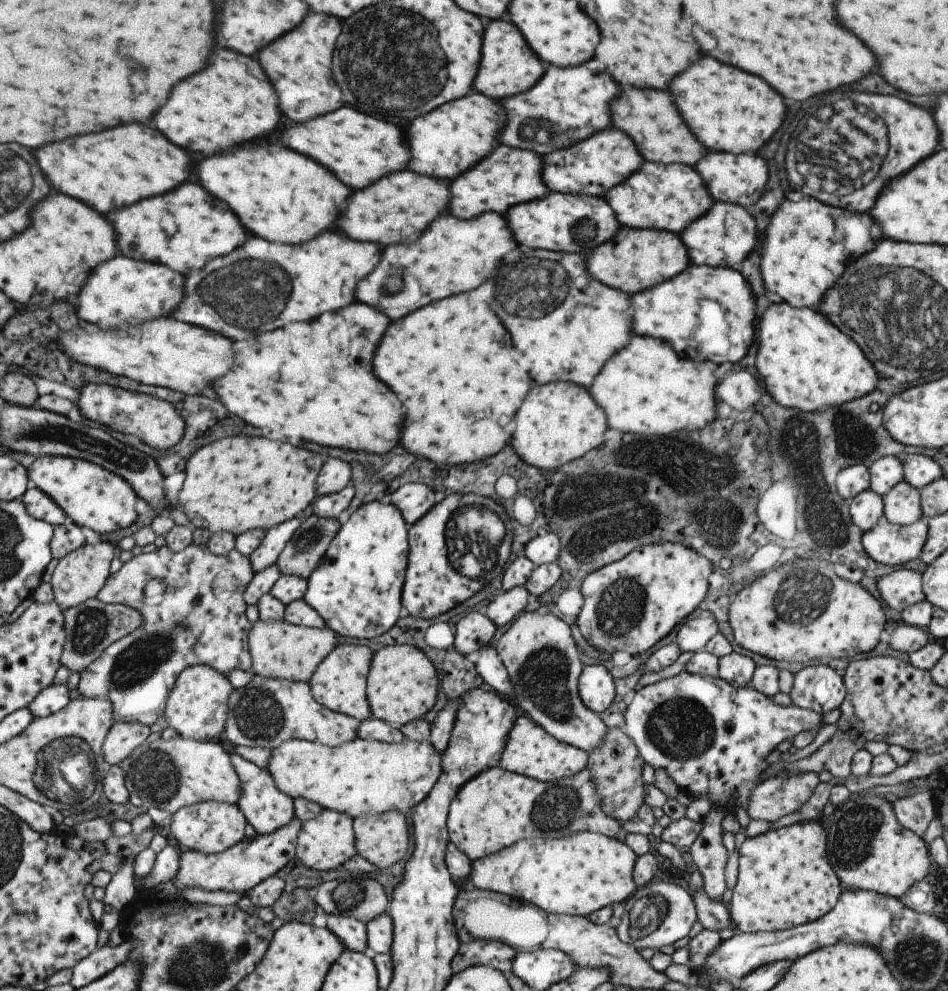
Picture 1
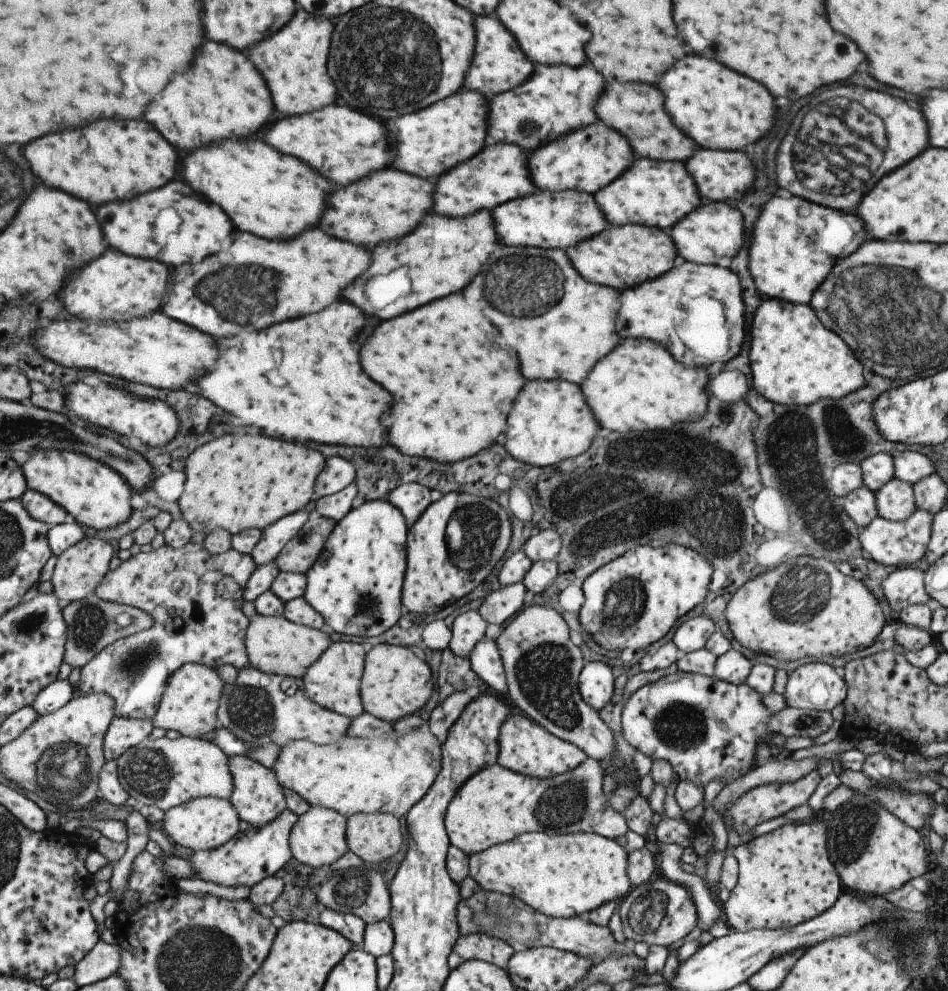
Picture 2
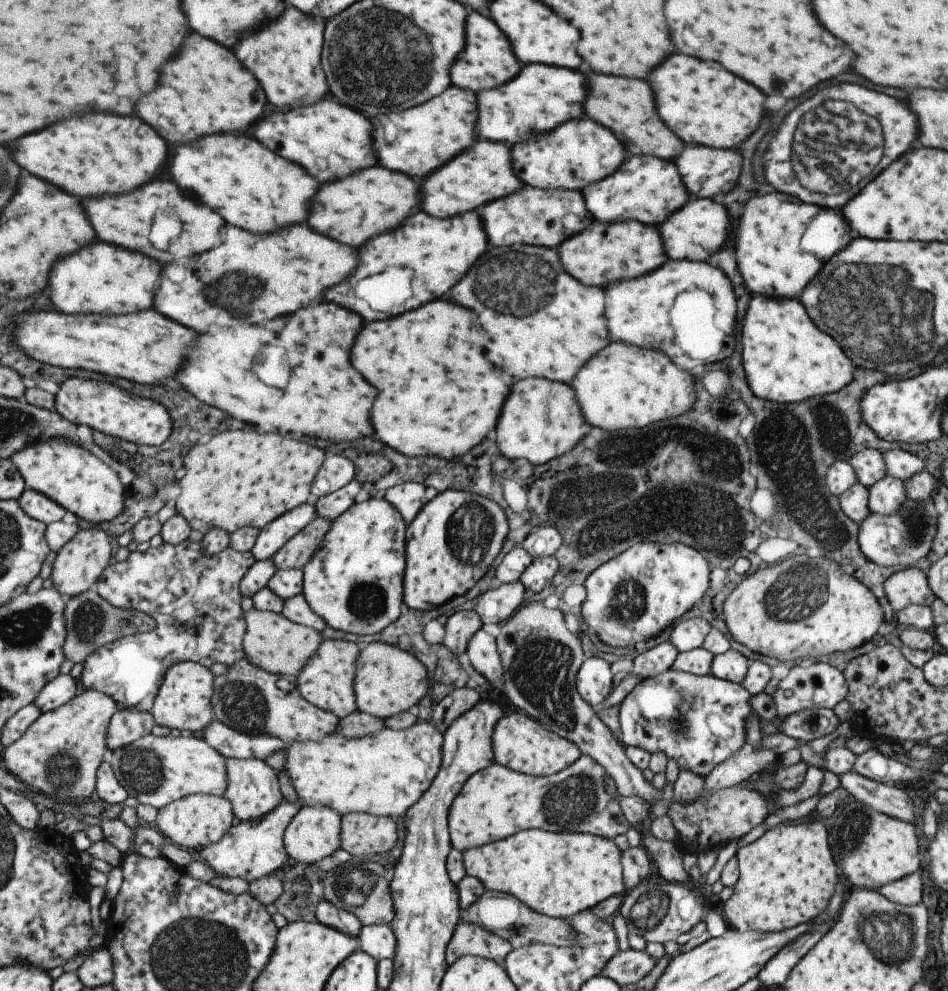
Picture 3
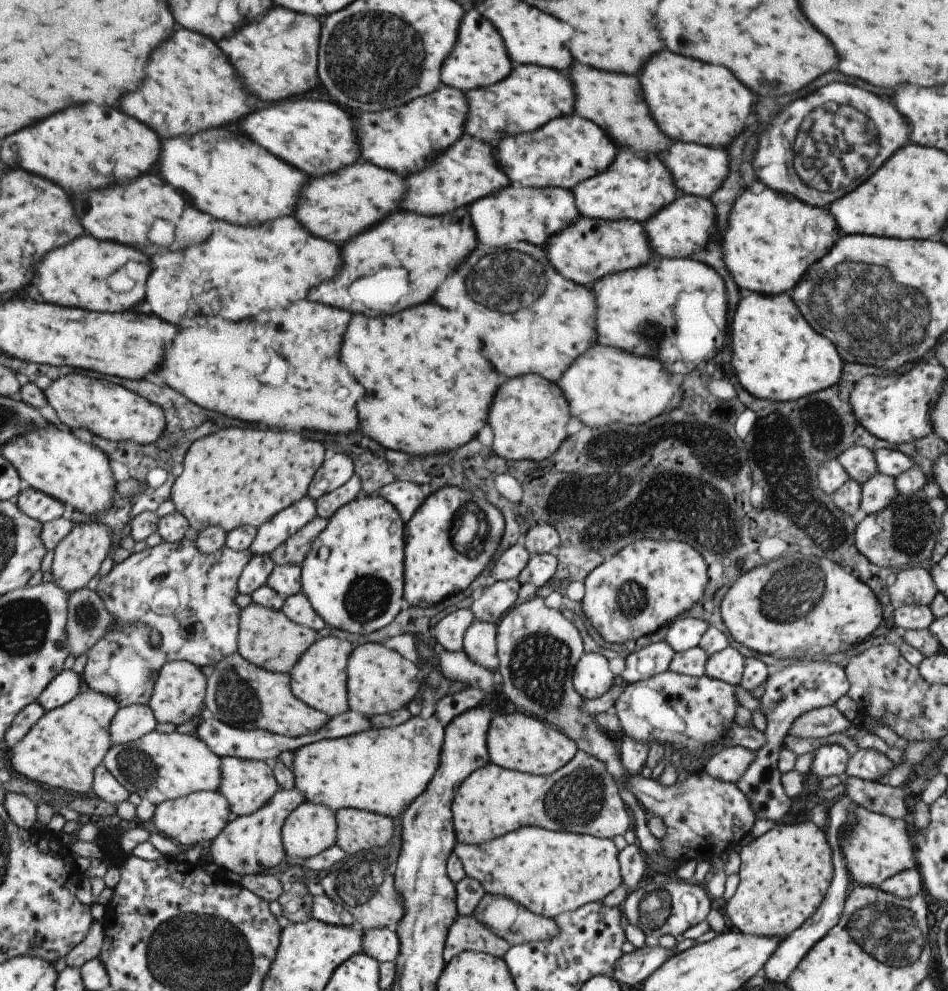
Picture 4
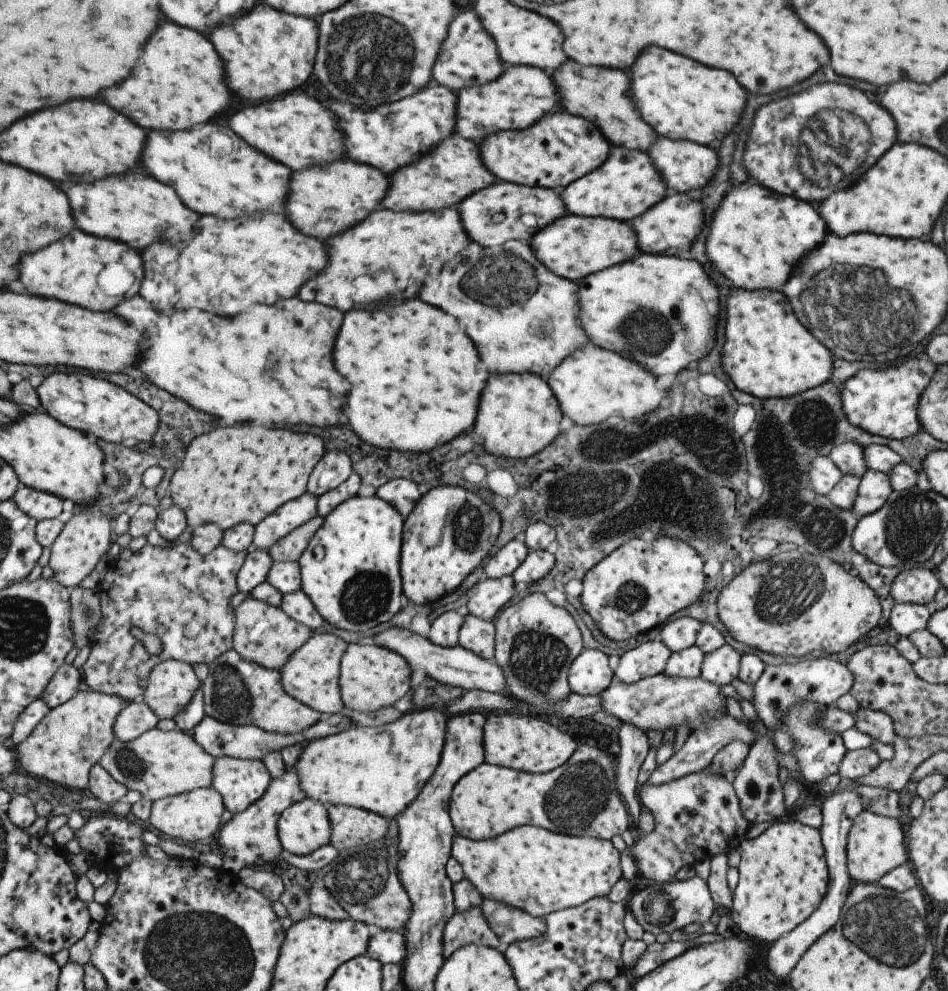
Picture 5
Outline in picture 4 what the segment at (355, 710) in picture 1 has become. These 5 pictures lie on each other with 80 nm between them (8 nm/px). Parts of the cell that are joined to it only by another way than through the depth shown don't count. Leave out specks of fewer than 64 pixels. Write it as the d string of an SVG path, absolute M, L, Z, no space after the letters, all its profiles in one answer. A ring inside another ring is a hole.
M326 631L318 635L315 642L297 658L297 662L287 673L291 694L310 708L327 714L327 717L343 714L345 710L348 710L345 664L347 664L352 648L349 642L334 638Z

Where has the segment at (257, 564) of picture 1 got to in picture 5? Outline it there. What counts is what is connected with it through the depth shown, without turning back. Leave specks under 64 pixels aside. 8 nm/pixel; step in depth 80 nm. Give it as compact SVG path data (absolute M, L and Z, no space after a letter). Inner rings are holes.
M307 492L276 508L254 526L251 548L268 550L277 540L317 515L316 496Z

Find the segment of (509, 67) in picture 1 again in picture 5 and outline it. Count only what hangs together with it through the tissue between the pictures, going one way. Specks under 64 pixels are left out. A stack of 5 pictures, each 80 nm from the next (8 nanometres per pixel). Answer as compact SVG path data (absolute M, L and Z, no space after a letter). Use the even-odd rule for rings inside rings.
M471 9L460 10L447 29L448 37L440 49L441 56L432 68L434 84L456 93L467 87L480 87L495 80L504 70L494 38L483 28L482 22Z

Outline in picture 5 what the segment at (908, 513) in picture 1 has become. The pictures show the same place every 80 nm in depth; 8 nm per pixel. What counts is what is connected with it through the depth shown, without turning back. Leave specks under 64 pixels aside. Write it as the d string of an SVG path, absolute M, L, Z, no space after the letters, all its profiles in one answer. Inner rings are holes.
M867 469L860 478L852 511L865 516L883 506L893 492L887 474Z

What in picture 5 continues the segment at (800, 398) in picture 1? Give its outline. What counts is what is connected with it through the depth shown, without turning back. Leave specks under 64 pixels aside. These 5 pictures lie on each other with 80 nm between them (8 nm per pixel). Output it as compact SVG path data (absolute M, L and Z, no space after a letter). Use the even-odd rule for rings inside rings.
M731 288L725 314L723 370L731 382L758 399L793 397L827 382L834 369L832 352L795 322L787 300L779 292Z

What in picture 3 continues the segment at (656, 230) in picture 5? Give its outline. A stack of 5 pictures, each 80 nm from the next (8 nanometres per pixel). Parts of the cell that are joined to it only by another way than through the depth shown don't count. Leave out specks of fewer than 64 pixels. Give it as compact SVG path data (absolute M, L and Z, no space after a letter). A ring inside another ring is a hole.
M690 196L685 205L668 215L655 228L660 232L667 260L680 261L685 259L705 262L711 254L715 254L725 246L731 228L731 218L725 207L719 202L715 202L713 199L698 199Z

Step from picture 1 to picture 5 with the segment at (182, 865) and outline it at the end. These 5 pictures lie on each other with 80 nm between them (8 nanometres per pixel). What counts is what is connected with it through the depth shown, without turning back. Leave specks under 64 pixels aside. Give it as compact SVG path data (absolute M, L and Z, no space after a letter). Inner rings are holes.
M287 769L279 778L271 779L262 798L258 798L243 812L233 813L217 834L217 844L221 850L221 868L224 874L232 877L243 867L257 867L279 859L282 846L278 839L276 822L288 806L305 797L306 794L299 788L297 775L293 770Z

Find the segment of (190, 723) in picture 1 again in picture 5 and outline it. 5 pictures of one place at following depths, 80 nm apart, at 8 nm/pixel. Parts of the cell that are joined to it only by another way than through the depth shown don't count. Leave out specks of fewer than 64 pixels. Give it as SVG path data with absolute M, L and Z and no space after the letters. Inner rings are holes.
M164 659L148 675L143 698L140 698L161 720L171 718L185 710L200 681L189 663L177 659Z

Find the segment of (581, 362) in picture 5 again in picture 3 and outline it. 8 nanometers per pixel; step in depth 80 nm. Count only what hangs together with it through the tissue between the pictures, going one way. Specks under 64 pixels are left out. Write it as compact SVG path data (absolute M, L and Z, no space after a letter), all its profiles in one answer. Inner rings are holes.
M613 341L591 357L570 380L584 421L603 430L641 428L691 410L693 378L679 370L660 350Z

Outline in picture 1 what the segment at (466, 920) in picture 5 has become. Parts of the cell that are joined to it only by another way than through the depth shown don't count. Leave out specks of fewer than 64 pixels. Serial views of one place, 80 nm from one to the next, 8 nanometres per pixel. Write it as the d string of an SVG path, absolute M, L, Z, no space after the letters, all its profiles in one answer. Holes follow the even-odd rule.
M472 938L469 942L459 943L457 954L450 962L451 972L458 973L467 967L483 965L508 975L516 953L502 942Z

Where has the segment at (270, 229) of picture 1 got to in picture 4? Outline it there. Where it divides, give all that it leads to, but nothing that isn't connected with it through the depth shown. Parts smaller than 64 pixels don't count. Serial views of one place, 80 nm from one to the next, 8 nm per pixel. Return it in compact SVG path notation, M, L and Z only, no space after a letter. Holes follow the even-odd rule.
M227 128L163 140L157 168L179 194L191 196L191 204L197 210L233 224L257 224L291 216L305 182L305 174Z

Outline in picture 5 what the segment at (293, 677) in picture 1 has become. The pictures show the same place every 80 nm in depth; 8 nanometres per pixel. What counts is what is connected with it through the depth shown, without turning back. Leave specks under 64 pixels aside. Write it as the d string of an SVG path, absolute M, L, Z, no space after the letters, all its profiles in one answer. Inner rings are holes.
M247 598L234 608L233 650L246 661L279 671L287 659L309 640L313 631L289 618L279 606Z

